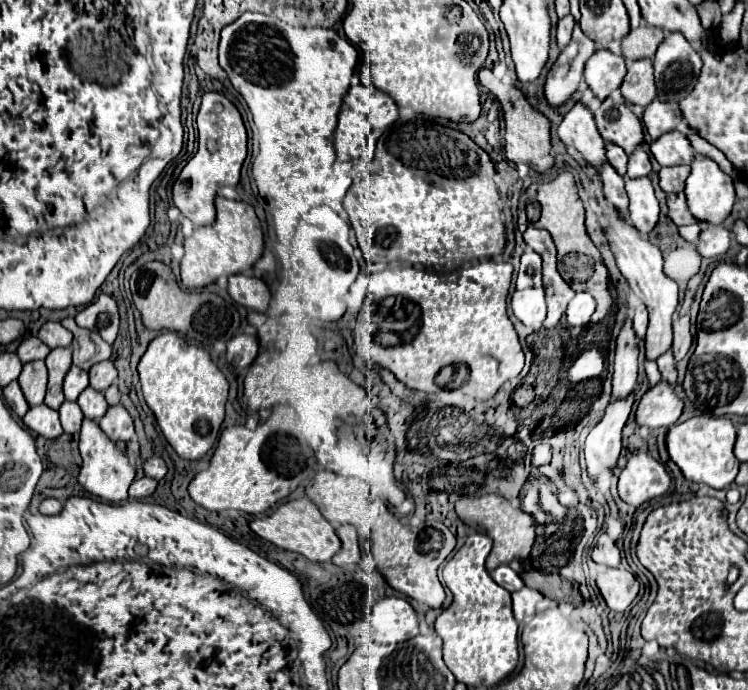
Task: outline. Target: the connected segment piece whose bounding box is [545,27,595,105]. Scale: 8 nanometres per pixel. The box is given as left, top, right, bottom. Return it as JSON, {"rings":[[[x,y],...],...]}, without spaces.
{"rings":[[[575,27],[571,43],[561,51],[547,75],[545,97],[551,105],[563,105],[577,91],[577,85],[583,79],[583,65],[593,53],[595,43]]]}

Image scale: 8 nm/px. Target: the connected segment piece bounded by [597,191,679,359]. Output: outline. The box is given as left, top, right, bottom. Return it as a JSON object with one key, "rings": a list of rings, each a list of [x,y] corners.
{"rings":[[[601,191],[597,193],[597,199],[603,207],[603,213],[609,217],[609,223],[611,223],[611,229],[605,235],[615,253],[617,267],[623,273],[623,277],[627,279],[631,291],[645,303],[645,307],[649,311],[649,329],[647,329],[645,349],[647,349],[649,359],[657,359],[661,353],[665,353],[671,347],[671,315],[675,313],[675,309],[679,305],[679,287],[673,279],[669,279],[663,273],[663,257],[661,257],[659,247],[641,239],[639,231],[635,227],[631,227],[627,221],[623,221],[617,215],[617,211],[613,211],[613,207],[609,207],[605,203]]]}

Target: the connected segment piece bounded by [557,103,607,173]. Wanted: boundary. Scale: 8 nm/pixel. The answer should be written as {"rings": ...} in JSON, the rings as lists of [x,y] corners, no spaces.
{"rings":[[[577,103],[565,115],[563,123],[557,129],[557,135],[567,147],[575,149],[585,163],[589,163],[597,169],[597,173],[601,173],[601,165],[607,161],[605,141],[595,127],[591,111],[583,103]]]}

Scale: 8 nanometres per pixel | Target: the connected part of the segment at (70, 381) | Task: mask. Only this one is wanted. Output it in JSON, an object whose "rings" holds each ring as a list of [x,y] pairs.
{"rings":[[[73,365],[69,369],[69,373],[67,373],[67,377],[65,377],[65,385],[63,385],[65,397],[69,401],[75,401],[81,395],[81,391],[87,389],[87,387],[89,387],[89,375],[87,375],[87,371],[83,371],[83,369],[79,369],[79,367]]]}

